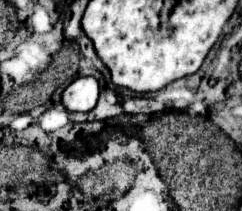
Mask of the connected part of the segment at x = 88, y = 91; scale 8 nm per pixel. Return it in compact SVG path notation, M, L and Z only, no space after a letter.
M76 78L62 92L62 104L70 112L90 112L98 102L98 92L96 78Z

